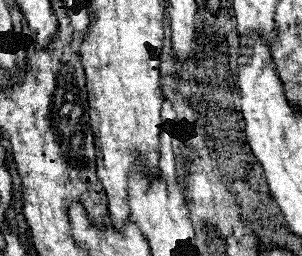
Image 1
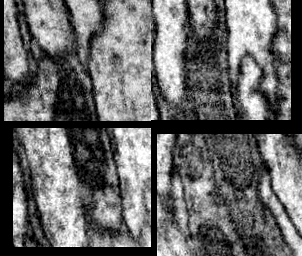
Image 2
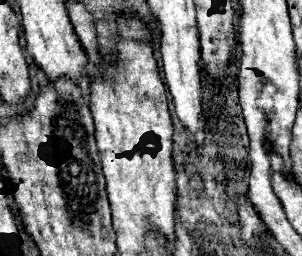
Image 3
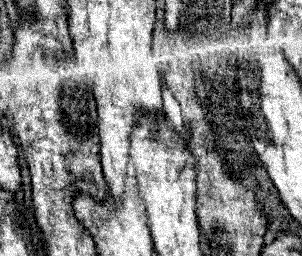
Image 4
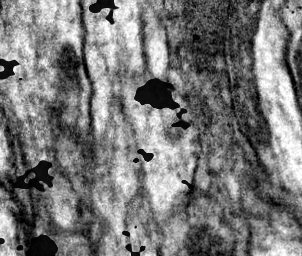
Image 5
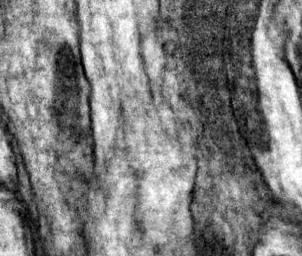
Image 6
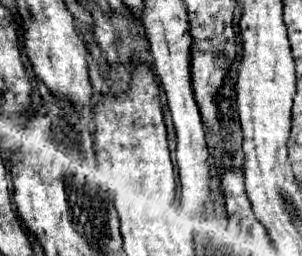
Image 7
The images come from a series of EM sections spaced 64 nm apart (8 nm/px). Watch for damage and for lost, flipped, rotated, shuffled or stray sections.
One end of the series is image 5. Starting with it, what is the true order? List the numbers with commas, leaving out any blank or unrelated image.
5, 6, 4, 1, 2, 3, 7

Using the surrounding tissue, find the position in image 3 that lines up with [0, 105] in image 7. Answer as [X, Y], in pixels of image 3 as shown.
[6, 106]

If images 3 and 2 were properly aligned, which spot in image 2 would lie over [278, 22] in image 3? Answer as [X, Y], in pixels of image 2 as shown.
[266, 13]

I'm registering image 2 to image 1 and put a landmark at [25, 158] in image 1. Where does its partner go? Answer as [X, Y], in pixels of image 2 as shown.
[39, 147]

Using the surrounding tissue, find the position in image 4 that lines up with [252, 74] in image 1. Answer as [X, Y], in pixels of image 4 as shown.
[258, 74]

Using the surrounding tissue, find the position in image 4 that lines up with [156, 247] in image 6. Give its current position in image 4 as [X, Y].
[166, 249]

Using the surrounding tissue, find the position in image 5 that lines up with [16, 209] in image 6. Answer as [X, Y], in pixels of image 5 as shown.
[11, 209]

